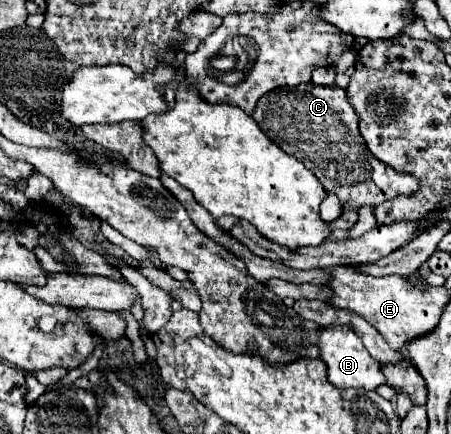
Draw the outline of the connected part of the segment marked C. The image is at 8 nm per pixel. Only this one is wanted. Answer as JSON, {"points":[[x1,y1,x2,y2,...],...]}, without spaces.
{"points":[[313,82,299,84,299,86,283,86,267,92,259,98,255,112,251,114,259,128,287,154,293,154,305,168,309,168,317,180,323,184,327,194,335,194,341,202,341,206,351,206,353,210,359,210,363,206,377,206,385,200,397,198,397,196,411,196,419,190,419,178,407,172,397,172,391,166,385,166,385,162,379,162,363,142,363,136,359,132,359,118,355,114,355,108,347,100,347,94,337,84,331,86,319,86]]}

